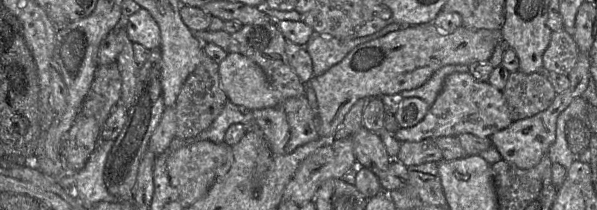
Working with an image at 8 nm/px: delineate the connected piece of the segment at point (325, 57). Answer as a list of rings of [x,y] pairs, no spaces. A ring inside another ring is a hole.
[[[391,19],[387,26],[381,30],[362,37],[338,40],[334,37],[325,37],[317,33],[304,46],[311,56],[314,75],[318,76],[326,72],[332,66],[341,62],[355,47],[373,39],[382,37],[401,27]]]

